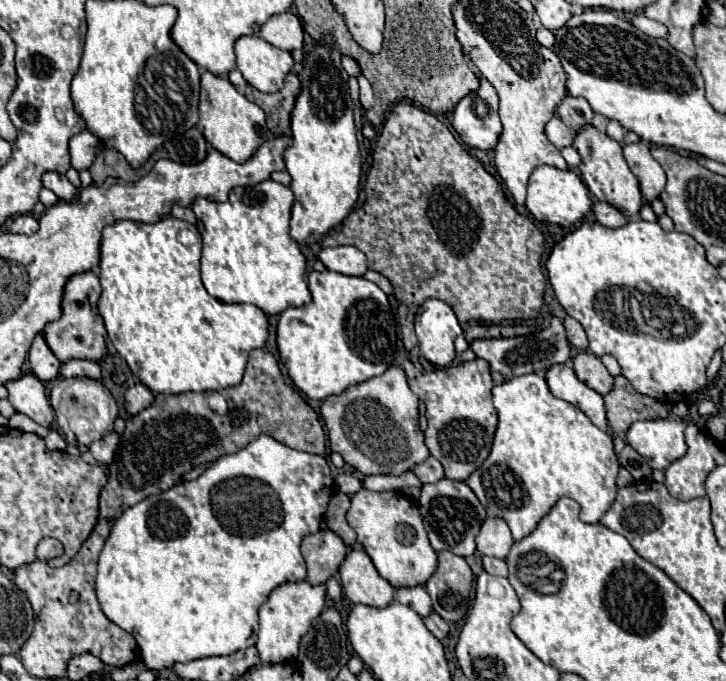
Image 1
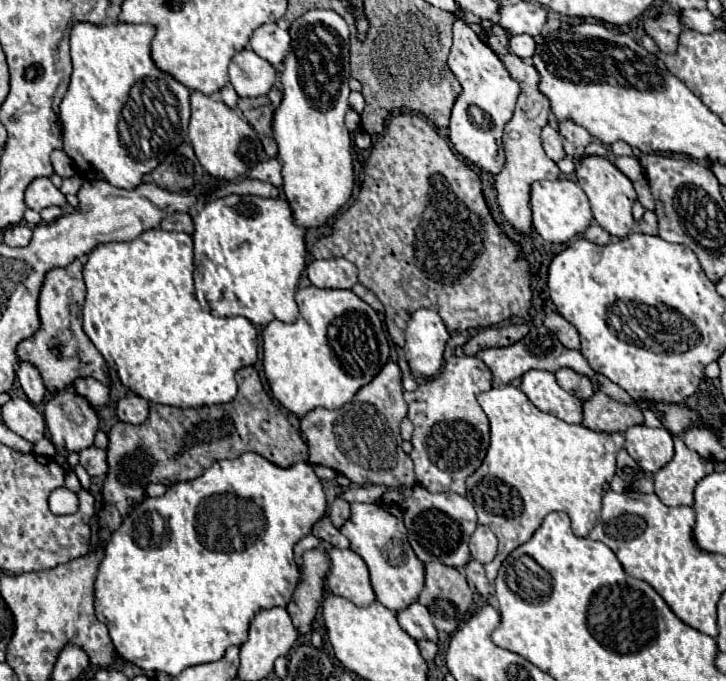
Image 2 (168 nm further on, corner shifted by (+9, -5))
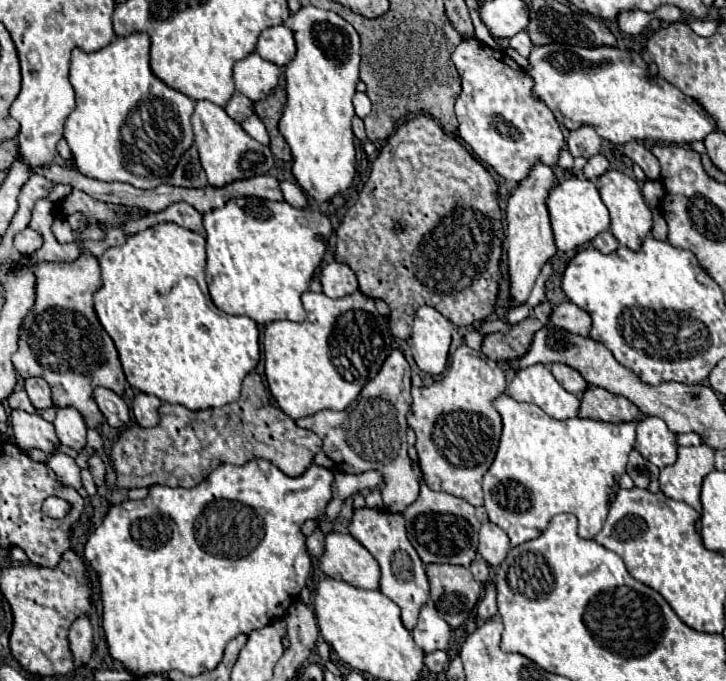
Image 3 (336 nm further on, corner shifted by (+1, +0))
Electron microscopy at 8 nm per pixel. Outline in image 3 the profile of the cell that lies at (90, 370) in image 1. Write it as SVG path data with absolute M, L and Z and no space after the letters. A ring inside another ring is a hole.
M95 387L93 399L111 427L123 429L129 425L129 409L127 409L125 401L115 391L111 391L107 387Z

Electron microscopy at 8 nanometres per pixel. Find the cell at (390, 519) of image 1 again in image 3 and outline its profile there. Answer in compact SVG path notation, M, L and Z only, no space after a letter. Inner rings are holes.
M355 509L351 523L349 523L349 533L375 557L375 561L381 567L381 593L387 595L391 601L395 601L401 609L403 625L411 631L415 627L419 609L425 605L429 599L429 581L427 581L427 571L425 563L413 549L413 545L407 539L405 531L405 519L401 513L391 513L383 509Z

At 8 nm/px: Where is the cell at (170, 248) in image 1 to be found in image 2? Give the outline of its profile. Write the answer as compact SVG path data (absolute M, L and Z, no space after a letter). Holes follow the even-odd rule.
M153 228L153 230L145 230L141 236L137 236L131 242L111 242L111 244L97 246L87 258L83 280L87 286L87 296L85 296L85 304L83 304L83 330L91 338L95 348L103 354L107 364L117 372L123 386L131 388L137 396L141 396L149 402L177 406L177 408L199 408L199 406L225 404L235 398L235 394L237 394L235 372L239 368L253 366L257 362L257 332L255 332L253 324L243 316L221 318L221 316L213 316L201 308L195 298L195 290L193 290L193 238L189 234L165 232L165 230Z

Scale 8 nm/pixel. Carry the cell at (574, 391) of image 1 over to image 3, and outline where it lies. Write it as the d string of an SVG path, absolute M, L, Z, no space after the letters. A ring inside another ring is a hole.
M545 365L519 369L513 383L509 385L509 395L517 401L539 405L547 415L555 419L577 417L581 407L581 399L563 389Z

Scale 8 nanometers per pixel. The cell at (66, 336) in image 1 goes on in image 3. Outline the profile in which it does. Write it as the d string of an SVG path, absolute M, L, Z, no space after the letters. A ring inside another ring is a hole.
M83 253L73 263L41 263L33 271L37 277L37 299L21 327L19 349L13 355L15 371L23 379L43 377L51 387L55 407L71 405L79 409L89 427L97 427L103 415L91 397L93 389L101 385L119 395L125 389L125 373L117 349L93 311L91 297L101 285L97 257Z

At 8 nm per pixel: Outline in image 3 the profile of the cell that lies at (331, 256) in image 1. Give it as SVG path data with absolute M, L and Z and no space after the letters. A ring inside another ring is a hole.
M331 261L319 271L319 281L327 297L345 297L357 291L357 275L347 263Z

